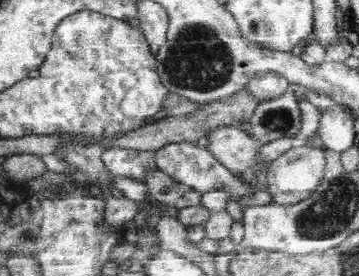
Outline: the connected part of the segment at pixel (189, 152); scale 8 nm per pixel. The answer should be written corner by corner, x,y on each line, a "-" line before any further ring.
196,140
182,141
178,143
168,143
155,151
155,160
160,170
166,177
188,185
202,194
214,190
222,190
233,199
252,195
257,190
256,186
242,181
240,177
235,176
227,167
224,167
207,147
198,147

